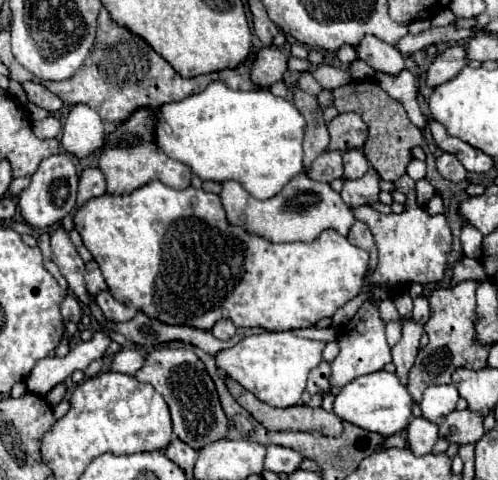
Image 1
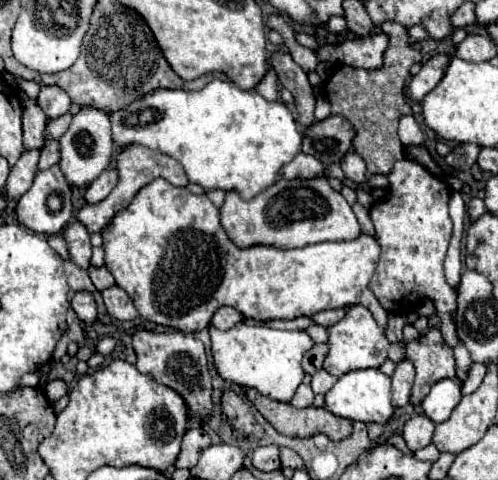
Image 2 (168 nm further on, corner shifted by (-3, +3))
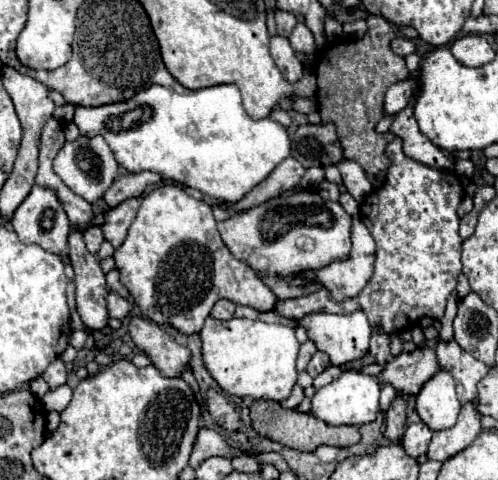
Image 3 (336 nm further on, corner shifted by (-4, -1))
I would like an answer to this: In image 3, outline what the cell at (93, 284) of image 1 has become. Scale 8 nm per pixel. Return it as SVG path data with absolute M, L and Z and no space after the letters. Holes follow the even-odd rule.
M118 270L108 272L108 274L106 274L106 280L108 280L108 288L110 288L110 290L114 290L116 294L120 294L120 296L132 300L132 298L130 298L130 292L128 292L126 286L120 282L120 274L118 274Z

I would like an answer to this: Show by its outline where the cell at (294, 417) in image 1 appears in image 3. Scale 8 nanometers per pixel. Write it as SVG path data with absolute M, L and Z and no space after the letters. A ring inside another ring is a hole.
M256 400L250 406L250 420L252 428L268 438L276 440L278 444L284 444L286 448L296 448L300 452L314 452L318 446L328 444L328 446L352 446L360 442L360 432L356 426L330 426L312 414L302 414L298 410L286 410L278 402L272 400Z

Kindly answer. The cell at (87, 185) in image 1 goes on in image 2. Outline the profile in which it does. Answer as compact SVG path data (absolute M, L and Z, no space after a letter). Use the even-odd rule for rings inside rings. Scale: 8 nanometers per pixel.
M115 168L103 170L85 190L87 204L99 204L103 198L109 196L109 192L113 190L115 184L117 184L117 170Z

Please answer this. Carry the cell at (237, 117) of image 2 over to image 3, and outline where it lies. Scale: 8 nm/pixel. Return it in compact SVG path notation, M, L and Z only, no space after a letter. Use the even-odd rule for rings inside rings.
M234 84L208 86L188 94L178 94L164 86L150 86L132 96L132 100L94 108L76 106L74 124L84 136L100 134L110 144L118 164L124 166L128 172L158 172L164 178L182 182L190 188L200 190L202 194L226 202L240 200L256 184L260 184L276 168L276 164L290 156L290 138L286 128L272 118L252 120L244 112L240 90ZM126 116L130 118L130 126L122 126L122 120Z

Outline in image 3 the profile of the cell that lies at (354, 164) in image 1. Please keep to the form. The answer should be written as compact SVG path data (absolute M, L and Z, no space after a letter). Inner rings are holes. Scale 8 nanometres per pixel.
M342 160L338 164L338 170L342 174L342 180L344 180L344 186L348 190L348 194L356 200L356 202L362 202L370 192L372 192L372 184L366 176L366 172L362 170L362 166L358 162L352 162L352 160Z

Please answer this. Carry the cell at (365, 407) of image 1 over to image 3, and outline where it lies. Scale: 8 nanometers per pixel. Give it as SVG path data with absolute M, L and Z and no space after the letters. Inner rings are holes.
M346 370L340 378L332 380L330 384L326 384L320 390L316 390L316 394L312 396L310 414L332 426L342 426L342 424L362 426L362 424L376 420L376 416L380 412L378 398L380 398L380 384L374 376L368 376L368 374L362 374L356 370Z

